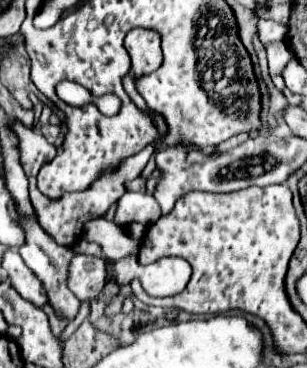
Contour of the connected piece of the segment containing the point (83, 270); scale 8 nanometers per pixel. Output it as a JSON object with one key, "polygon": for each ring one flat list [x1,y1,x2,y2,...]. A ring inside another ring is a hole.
{"polygon":[[77,254,71,260,71,292,79,300,95,298,107,284,107,264,103,258]]}

